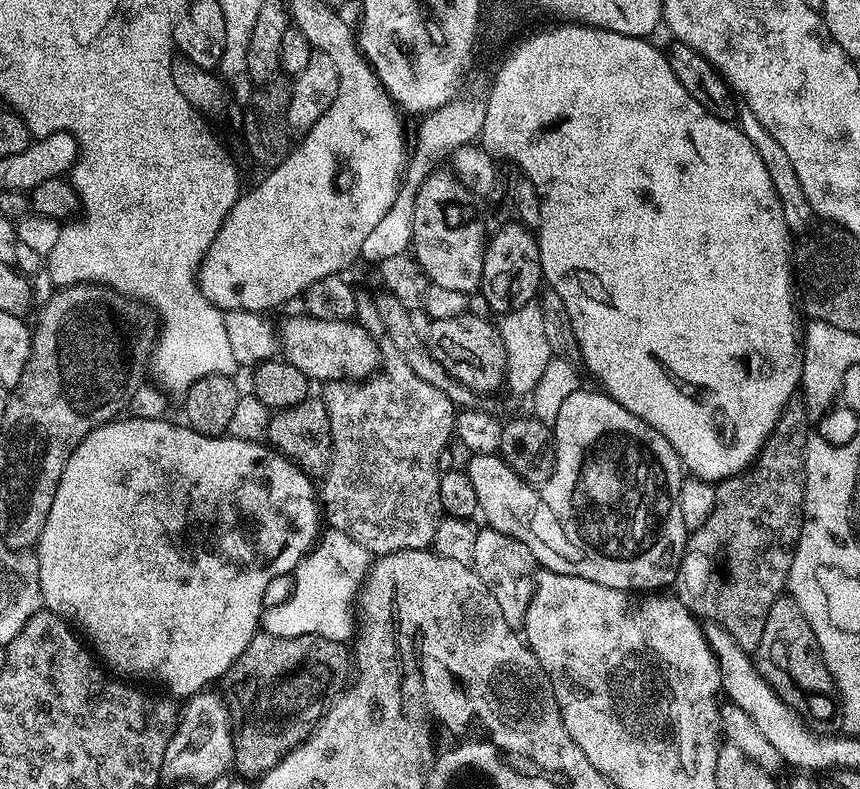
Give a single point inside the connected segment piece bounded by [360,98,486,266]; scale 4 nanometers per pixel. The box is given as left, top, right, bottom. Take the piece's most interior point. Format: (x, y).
(446, 129)

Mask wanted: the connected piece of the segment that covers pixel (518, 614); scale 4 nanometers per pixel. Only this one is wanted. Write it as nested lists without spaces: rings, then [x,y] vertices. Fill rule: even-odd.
[[[484,526],[477,531],[474,544],[474,558],[471,562],[472,568],[478,578],[490,588],[502,610],[503,617],[512,628],[519,629],[524,623],[524,615],[532,601],[532,594],[536,590],[538,579],[538,565],[534,554],[530,554],[527,546],[522,546],[518,538],[510,538],[498,530]]]

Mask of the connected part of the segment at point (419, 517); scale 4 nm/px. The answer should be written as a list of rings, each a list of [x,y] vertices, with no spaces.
[[[391,358],[392,360],[385,359],[382,367],[375,374],[368,377],[366,380],[330,380],[323,385],[324,393],[322,393],[322,399],[326,406],[328,413],[330,414],[330,428],[332,430],[332,463],[328,465],[326,471],[323,473],[322,479],[324,479],[324,488],[322,489],[320,496],[322,499],[322,516],[326,521],[327,527],[333,532],[341,532],[346,534],[350,538],[354,538],[354,542],[358,546],[362,546],[371,554],[373,557],[379,558],[382,556],[388,556],[391,552],[398,551],[410,551],[412,549],[427,549],[429,545],[436,539],[436,532],[439,529],[440,521],[445,519],[446,513],[442,506],[442,498],[440,497],[440,474],[442,471],[442,465],[440,465],[440,455],[444,452],[444,447],[448,444],[448,439],[453,439],[456,431],[456,413],[458,411],[457,405],[446,395],[442,390],[438,390],[438,386],[432,386],[430,382],[424,382],[422,378],[418,378],[418,374],[414,374],[414,370],[406,364],[404,360],[399,358]]]

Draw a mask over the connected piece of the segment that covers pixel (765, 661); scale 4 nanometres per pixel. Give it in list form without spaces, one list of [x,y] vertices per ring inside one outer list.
[[[781,594],[774,606],[770,606],[770,614],[766,614],[766,630],[762,630],[762,642],[758,642],[754,653],[754,663],[758,674],[786,706],[792,708],[805,722],[813,720],[810,724],[813,732],[824,734],[829,731],[827,720],[837,719],[840,711],[840,692],[822,658],[818,638],[814,638],[814,630],[810,622],[806,622],[806,614],[802,614],[798,602],[794,602],[791,596]]]

